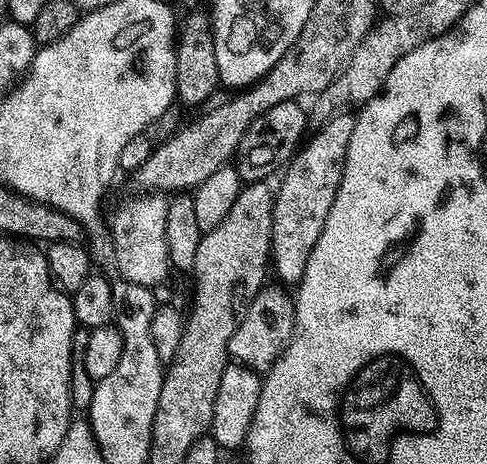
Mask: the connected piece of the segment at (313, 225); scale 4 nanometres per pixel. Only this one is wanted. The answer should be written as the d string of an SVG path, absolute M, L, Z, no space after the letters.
M348 113L323 120L319 124L320 132L297 150L292 162L283 172L284 180L280 187L278 183L278 190L274 195L276 204L272 210L270 260L274 275L280 278L277 280L281 284L299 284L302 273L306 273L306 261L310 261L310 253L314 253L318 237L322 237L322 225L326 225L330 205L334 205L334 197L342 181L346 149L350 145L350 136L354 134L355 124L355 118Z

